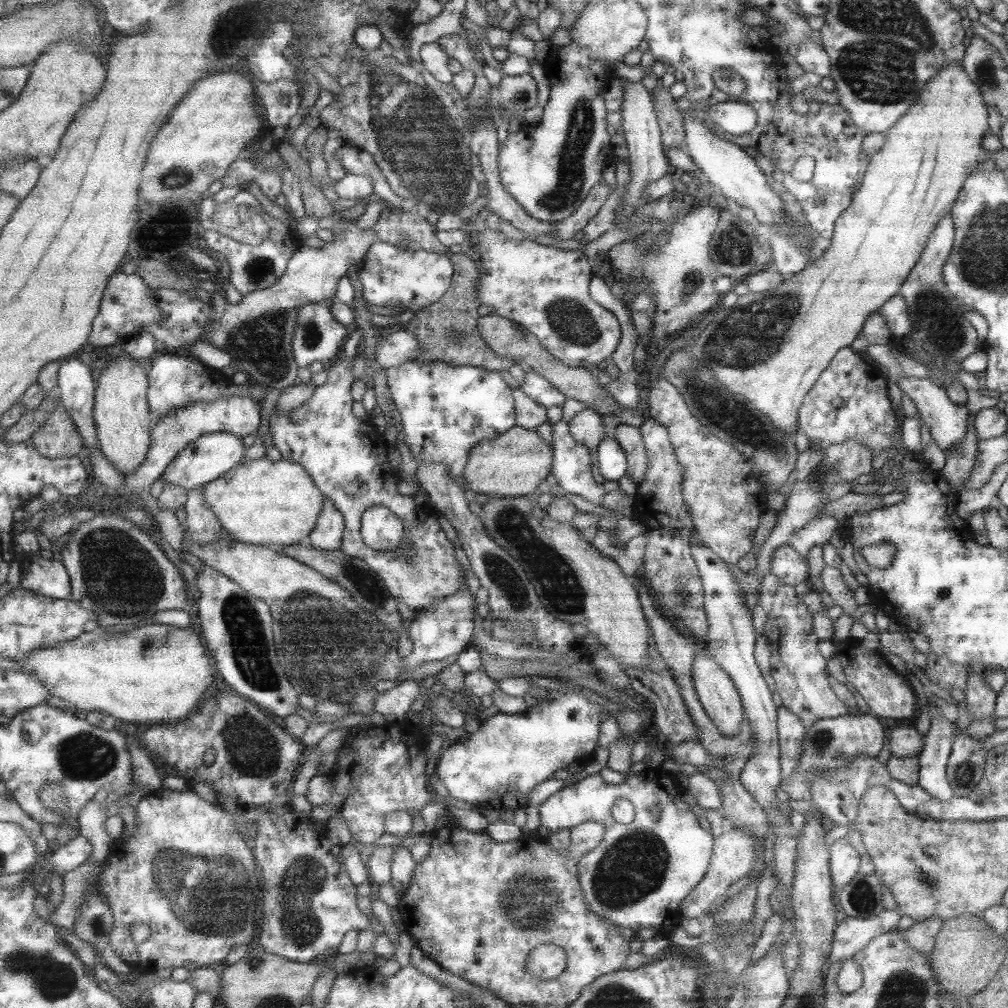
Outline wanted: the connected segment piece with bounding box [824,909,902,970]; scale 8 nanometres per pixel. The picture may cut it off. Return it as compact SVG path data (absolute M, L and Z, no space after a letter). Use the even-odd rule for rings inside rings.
M883 909L875 916L863 919L847 916L840 920L833 931L831 950L824 970L832 962L851 959L855 952L861 950L875 936L894 932L901 916L899 909Z

